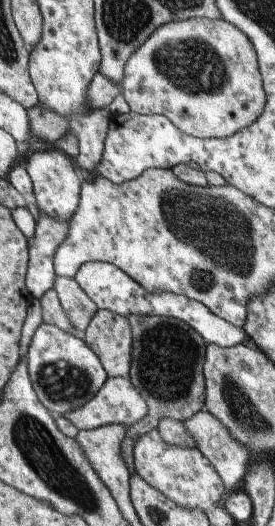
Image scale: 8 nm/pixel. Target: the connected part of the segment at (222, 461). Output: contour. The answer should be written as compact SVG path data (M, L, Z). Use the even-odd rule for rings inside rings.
M203 410L197 411L182 423L195 439L196 449L209 460L211 466L219 475L224 486L221 499L221 502L224 503L224 498L241 482L244 470L248 465L249 451L241 443L238 443L234 436L226 431L226 428L217 419L213 418L208 410L205 410L205 412Z

